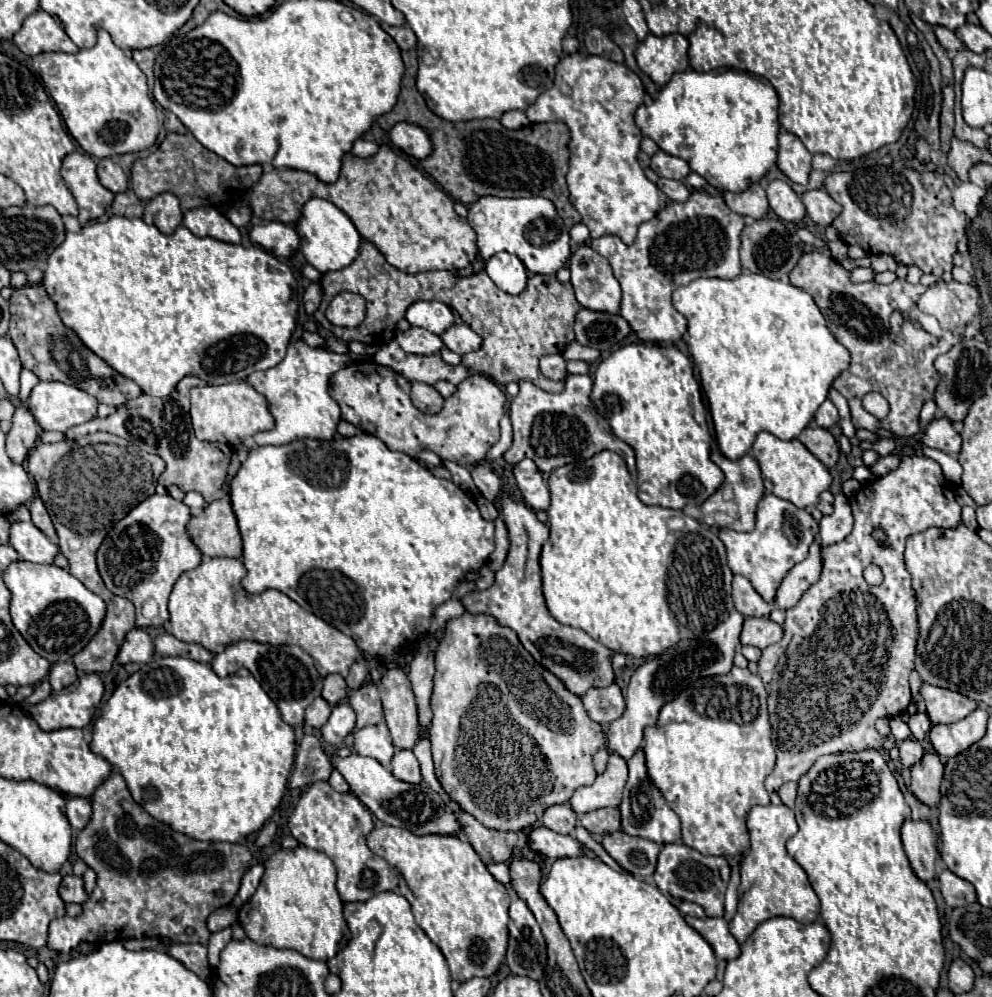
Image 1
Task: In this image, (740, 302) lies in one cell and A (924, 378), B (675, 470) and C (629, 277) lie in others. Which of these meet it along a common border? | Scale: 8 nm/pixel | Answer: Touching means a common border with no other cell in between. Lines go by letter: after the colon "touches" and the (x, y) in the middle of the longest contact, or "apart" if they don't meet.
A: touches (826, 324)
B: touches (699, 383)
C: touches (689, 283)

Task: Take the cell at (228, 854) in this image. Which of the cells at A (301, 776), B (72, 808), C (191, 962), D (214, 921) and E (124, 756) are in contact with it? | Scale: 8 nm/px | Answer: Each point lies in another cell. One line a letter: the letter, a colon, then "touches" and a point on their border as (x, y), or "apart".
A: apart
B: touches (89, 818)
C: touches (188, 942)
D: touches (211, 913)
E: touches (165, 823)

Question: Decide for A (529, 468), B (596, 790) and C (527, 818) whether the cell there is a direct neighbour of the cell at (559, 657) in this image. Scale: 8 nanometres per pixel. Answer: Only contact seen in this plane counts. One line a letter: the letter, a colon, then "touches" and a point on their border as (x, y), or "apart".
A: touches (528, 506)
B: apart
C: touches (526, 650)

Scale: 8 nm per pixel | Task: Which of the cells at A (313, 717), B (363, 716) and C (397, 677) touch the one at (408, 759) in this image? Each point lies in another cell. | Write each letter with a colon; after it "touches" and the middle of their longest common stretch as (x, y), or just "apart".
A: apart
B: apart
C: touches (403, 748)

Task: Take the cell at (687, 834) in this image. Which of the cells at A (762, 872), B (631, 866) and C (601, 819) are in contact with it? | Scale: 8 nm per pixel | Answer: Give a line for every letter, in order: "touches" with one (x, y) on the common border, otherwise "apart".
A: touches (747, 826)
B: apart
C: apart

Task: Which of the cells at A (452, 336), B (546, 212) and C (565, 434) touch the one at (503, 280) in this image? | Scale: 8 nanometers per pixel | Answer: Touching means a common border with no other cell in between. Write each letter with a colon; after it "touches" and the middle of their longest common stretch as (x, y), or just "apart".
A: apart
B: touches (509, 253)
C: apart

